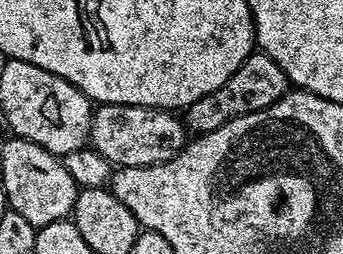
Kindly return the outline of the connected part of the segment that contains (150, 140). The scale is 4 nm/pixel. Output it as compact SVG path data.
M106 102L92 111L88 142L91 149L106 156L106 160L110 160L116 168L162 164L186 145L185 123L179 117L176 119L176 116L166 110L155 110L152 106Z

